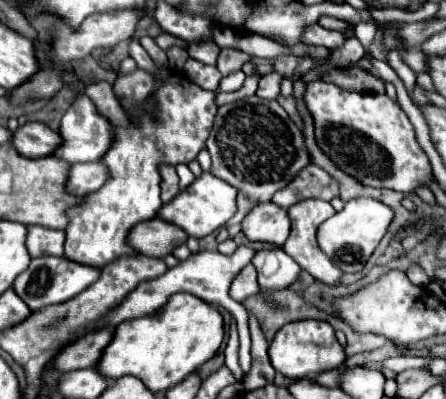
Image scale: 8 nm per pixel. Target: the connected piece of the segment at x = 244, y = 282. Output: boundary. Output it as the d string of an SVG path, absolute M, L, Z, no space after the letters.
M246 265L246 269L242 269L242 273L238 273L238 277L234 277L232 285L230 285L230 297L234 301L244 301L246 297L258 295L258 281L256 281L256 269L254 265Z

